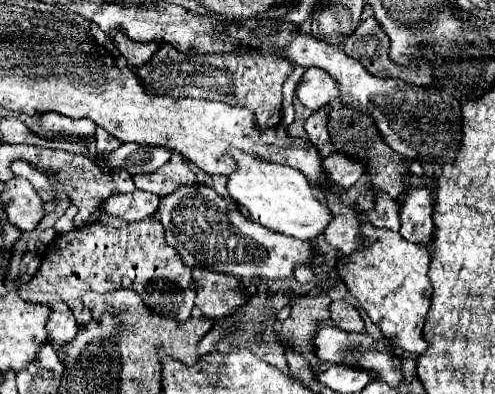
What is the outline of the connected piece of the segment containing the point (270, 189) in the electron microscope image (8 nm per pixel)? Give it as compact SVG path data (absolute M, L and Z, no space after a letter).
M246 153L232 155L238 159L238 169L228 177L226 189L230 197L250 213L252 221L300 241L316 239L332 223L332 211L316 199L312 185L300 171L270 161L260 161L260 157L248 157Z

